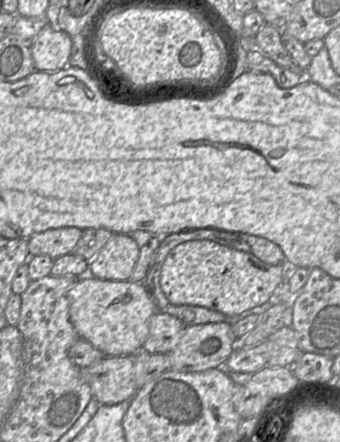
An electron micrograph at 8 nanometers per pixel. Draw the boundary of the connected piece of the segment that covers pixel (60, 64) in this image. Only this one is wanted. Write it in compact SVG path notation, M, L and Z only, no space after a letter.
M50 25L44 27L30 46L36 71L58 71L68 65L72 37Z

